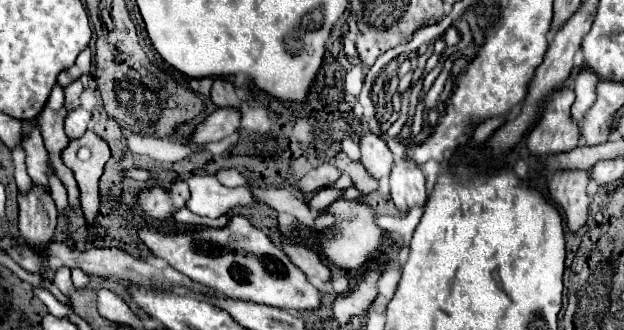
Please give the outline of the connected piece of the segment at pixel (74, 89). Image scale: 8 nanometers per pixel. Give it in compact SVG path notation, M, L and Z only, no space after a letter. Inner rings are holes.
M74 80L72 84L68 84L66 88L64 88L64 92L66 92L66 104L64 104L64 108L66 110L74 110L74 108L78 108L80 106L80 94L82 94L82 82L80 80Z

